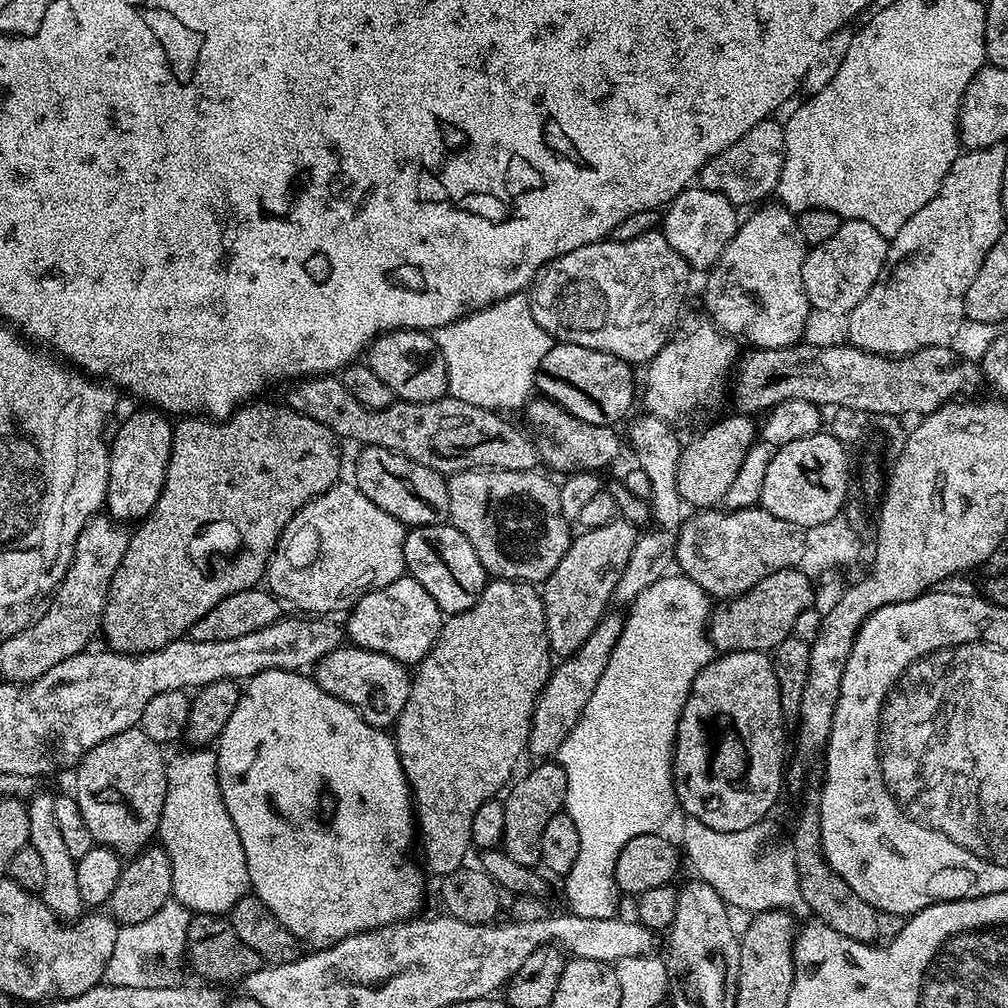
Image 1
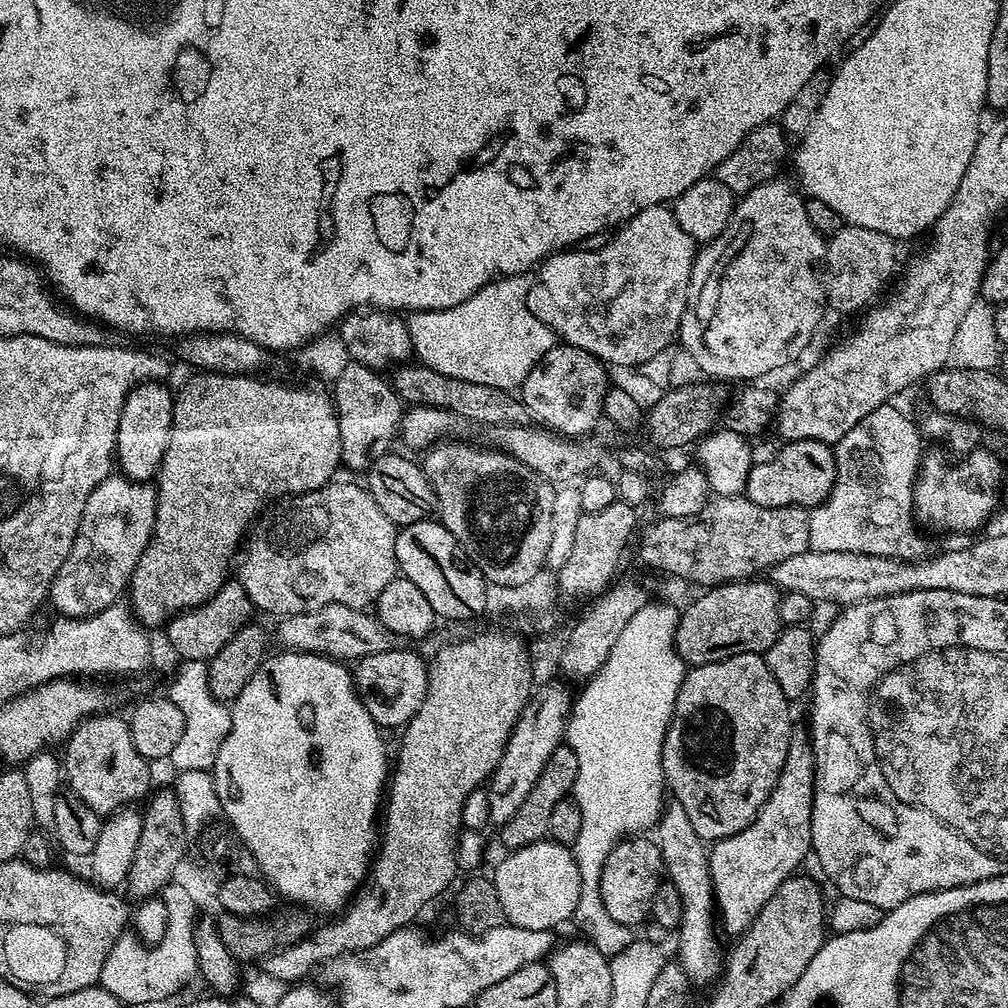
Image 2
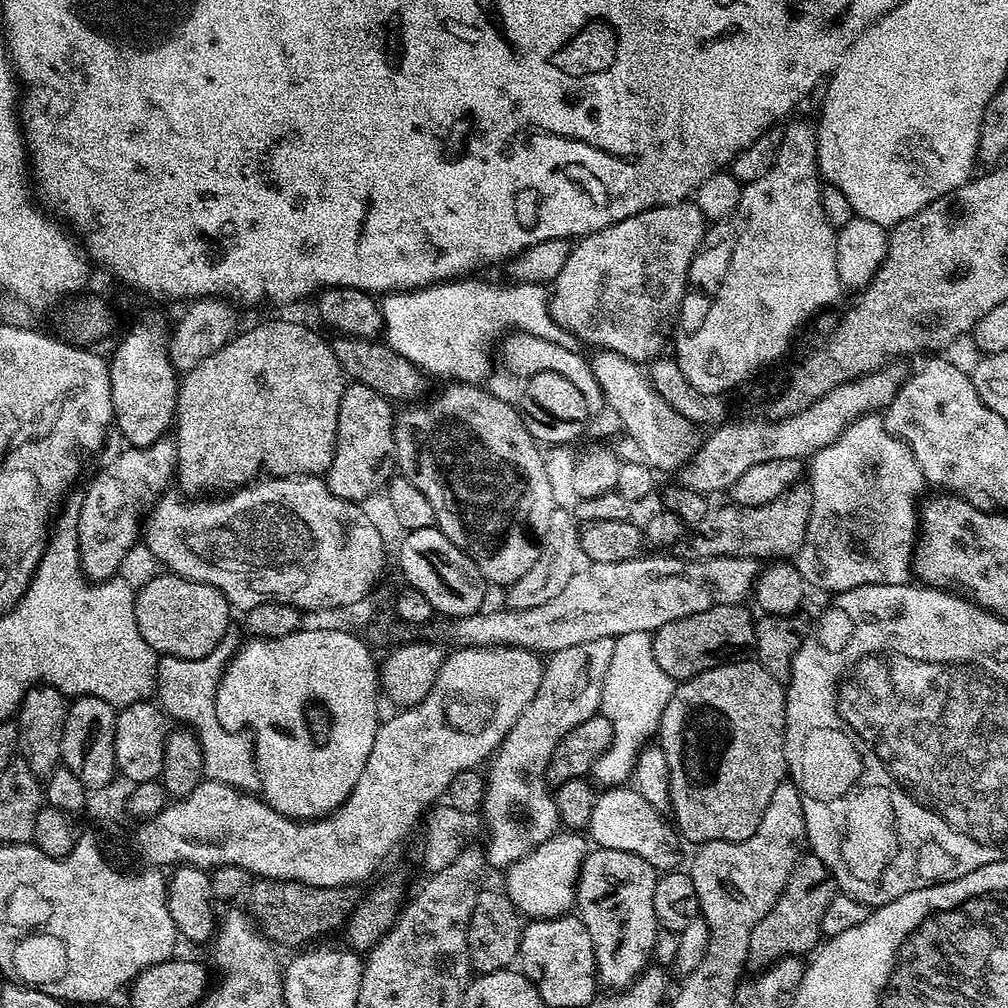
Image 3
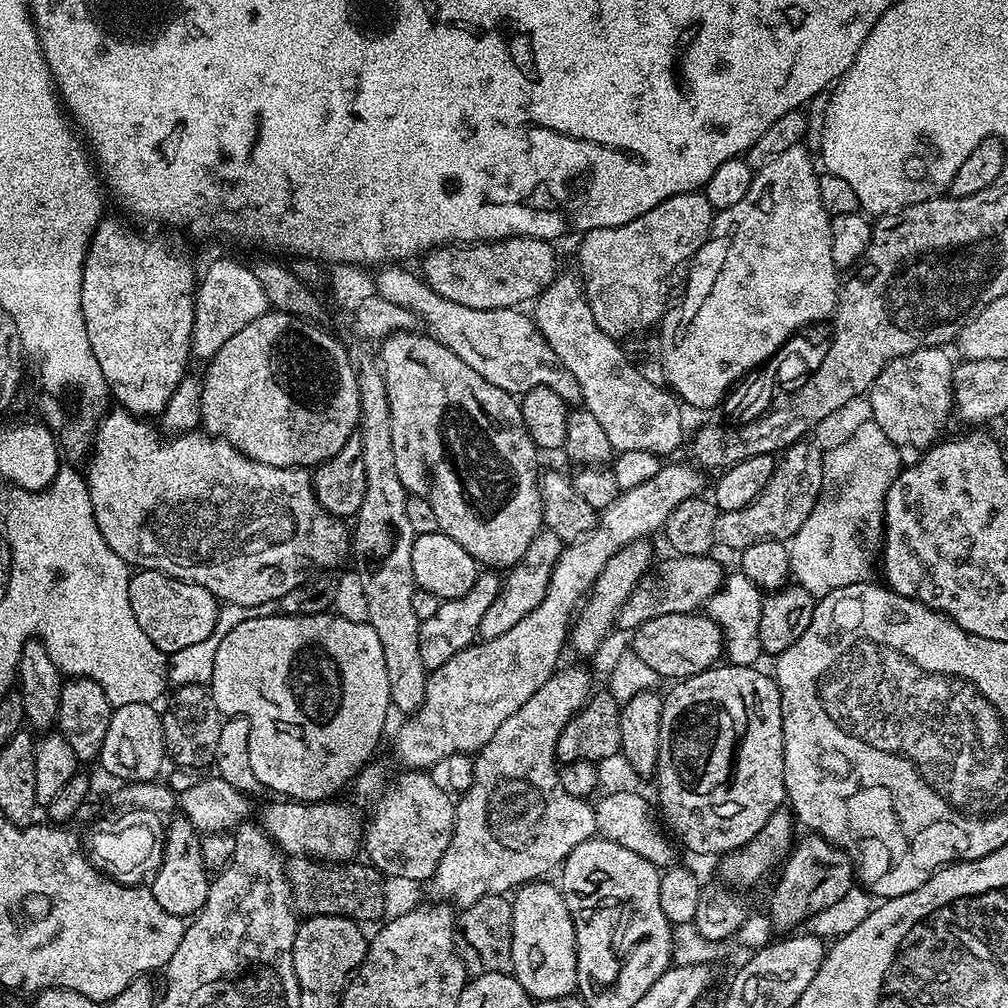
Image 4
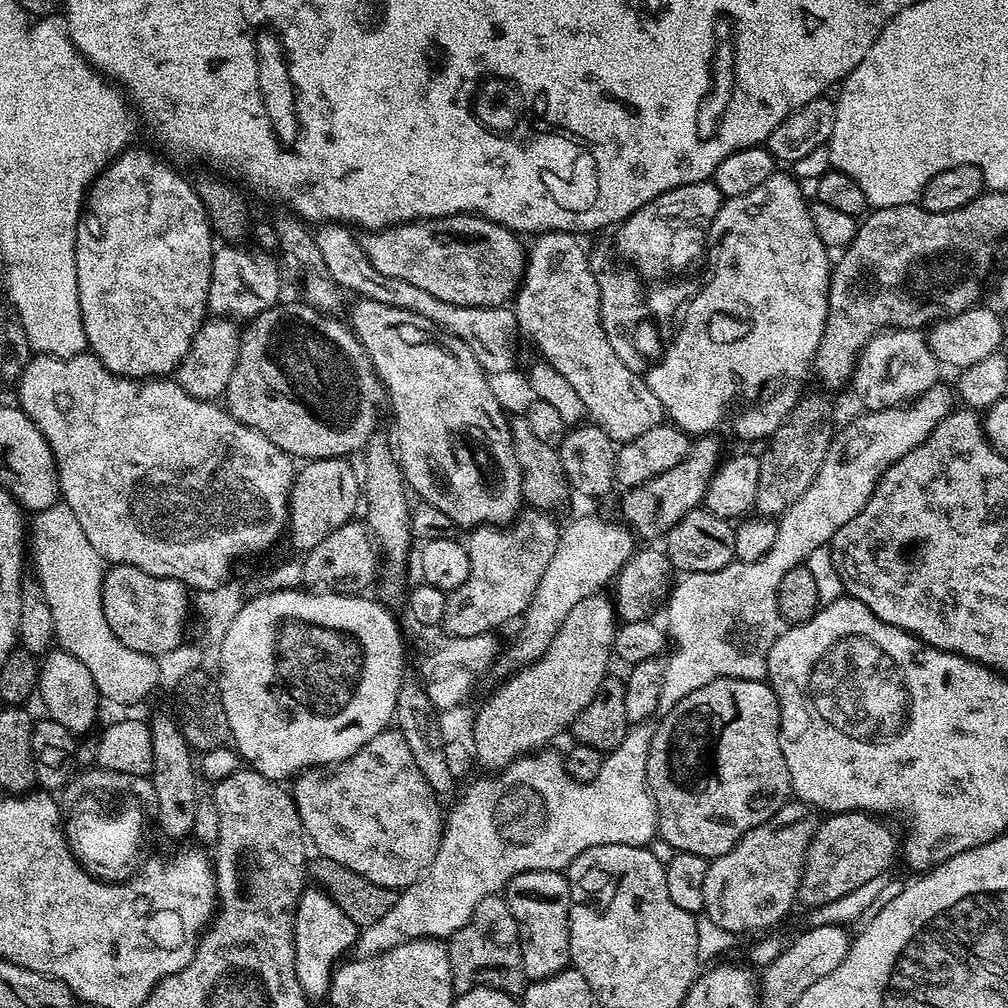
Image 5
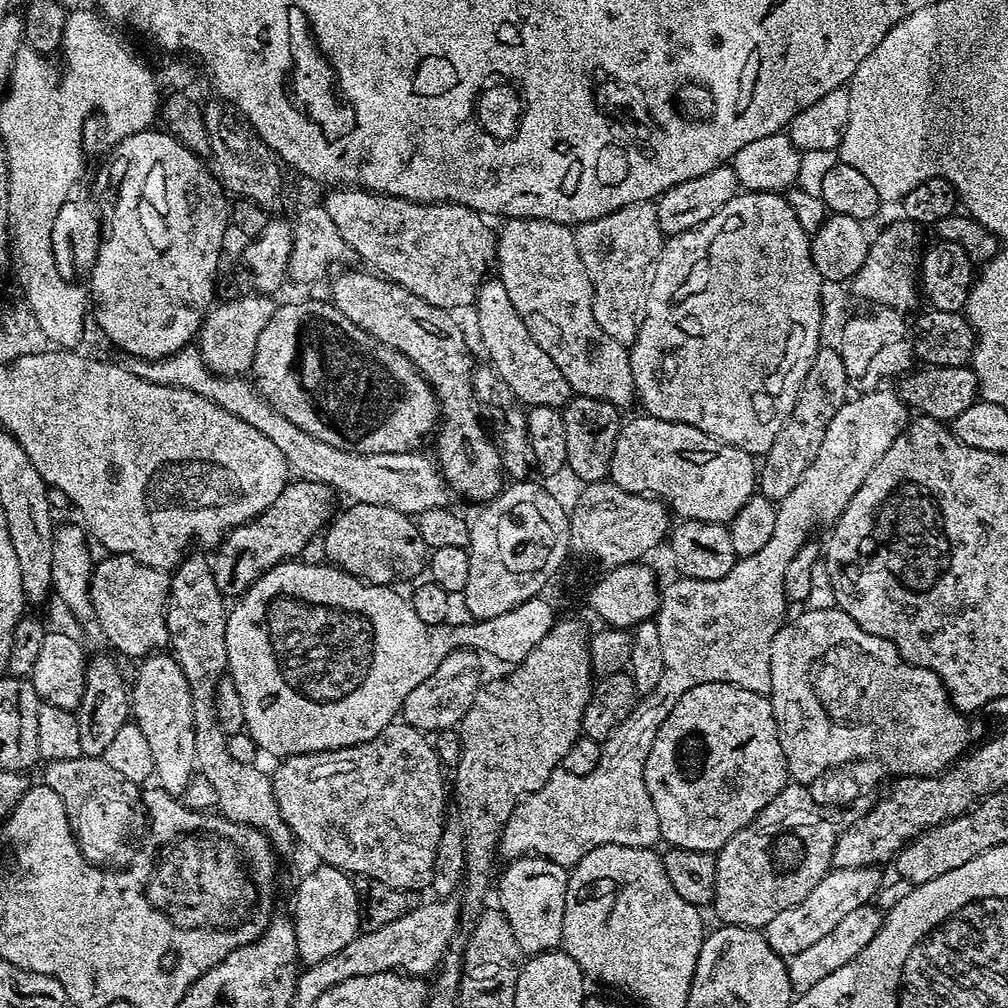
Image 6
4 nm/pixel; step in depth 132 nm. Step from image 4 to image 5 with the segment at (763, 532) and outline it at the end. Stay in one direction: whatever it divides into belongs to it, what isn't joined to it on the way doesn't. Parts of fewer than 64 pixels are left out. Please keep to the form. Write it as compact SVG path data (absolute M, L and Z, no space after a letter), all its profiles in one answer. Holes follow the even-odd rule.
M804 394L788 417L774 429L763 445L764 453L758 456L760 469L755 511L759 515L779 518L802 498L802 494L806 494L806 490L810 490L810 482L814 482L832 445L834 427L831 420L832 404L826 397Z

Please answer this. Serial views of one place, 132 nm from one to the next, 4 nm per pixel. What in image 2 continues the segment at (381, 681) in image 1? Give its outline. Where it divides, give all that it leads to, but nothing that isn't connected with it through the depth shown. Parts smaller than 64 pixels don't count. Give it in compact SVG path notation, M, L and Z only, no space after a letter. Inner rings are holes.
M394 646L382 654L363 656L355 665L356 693L366 706L370 718L374 718L374 722L381 729L403 729L410 722L410 718L418 714L418 706L426 702L429 661L419 651L416 652L407 652L400 646Z

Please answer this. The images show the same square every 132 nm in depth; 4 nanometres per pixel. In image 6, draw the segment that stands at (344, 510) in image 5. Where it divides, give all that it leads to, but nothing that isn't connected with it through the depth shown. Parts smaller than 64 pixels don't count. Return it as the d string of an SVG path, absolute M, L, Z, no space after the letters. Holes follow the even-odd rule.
M296 478L288 483L282 494L278 494L278 498L274 498L274 502L262 510L262 514L247 524L239 524L215 545L216 557L213 555L210 563L220 593L226 598L239 598L250 585L258 582L258 578L262 578L262 574L285 560L297 559L301 555L299 552L316 535L317 539L325 531L326 525L337 511L336 500L338 501L337 493L322 482Z

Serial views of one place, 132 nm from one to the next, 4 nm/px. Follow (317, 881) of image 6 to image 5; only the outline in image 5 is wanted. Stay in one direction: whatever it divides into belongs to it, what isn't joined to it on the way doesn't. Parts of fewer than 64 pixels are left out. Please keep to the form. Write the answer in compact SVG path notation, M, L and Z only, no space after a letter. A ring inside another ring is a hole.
M305 890L296 903L294 922L294 970L309 1001L323 1001L332 985L332 973L353 951L358 929L323 890ZM347 952L349 952L347 954ZM345 955L345 956L344 956ZM344 956L344 957L343 957Z

